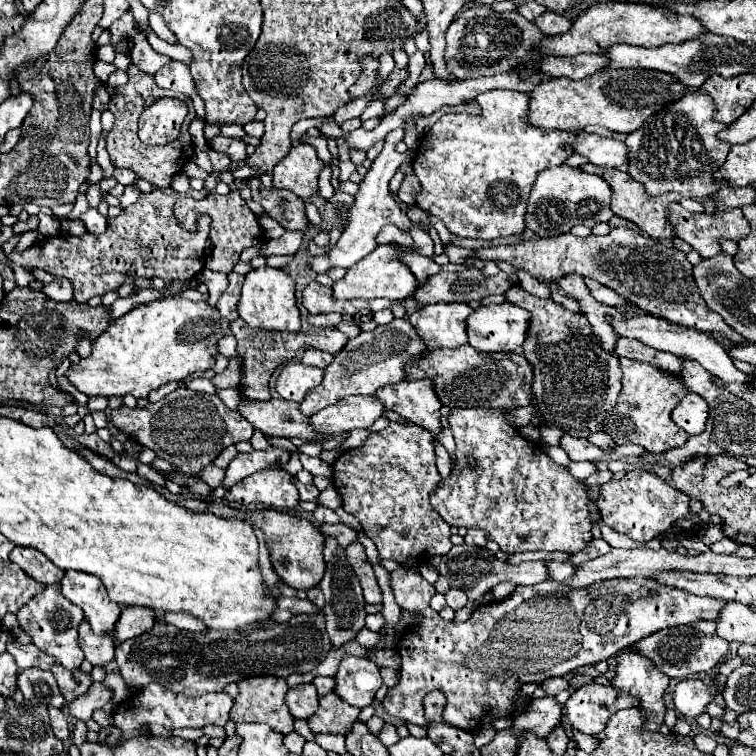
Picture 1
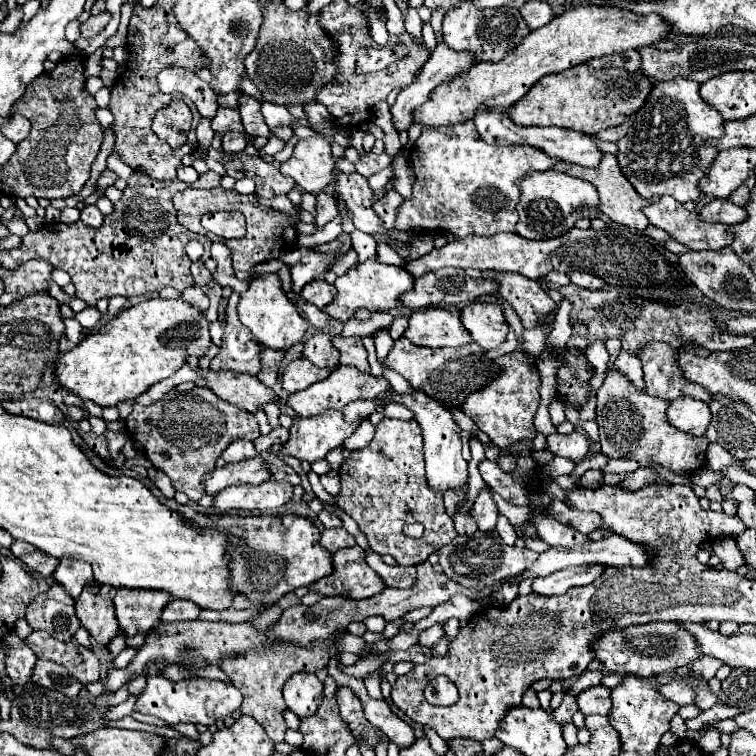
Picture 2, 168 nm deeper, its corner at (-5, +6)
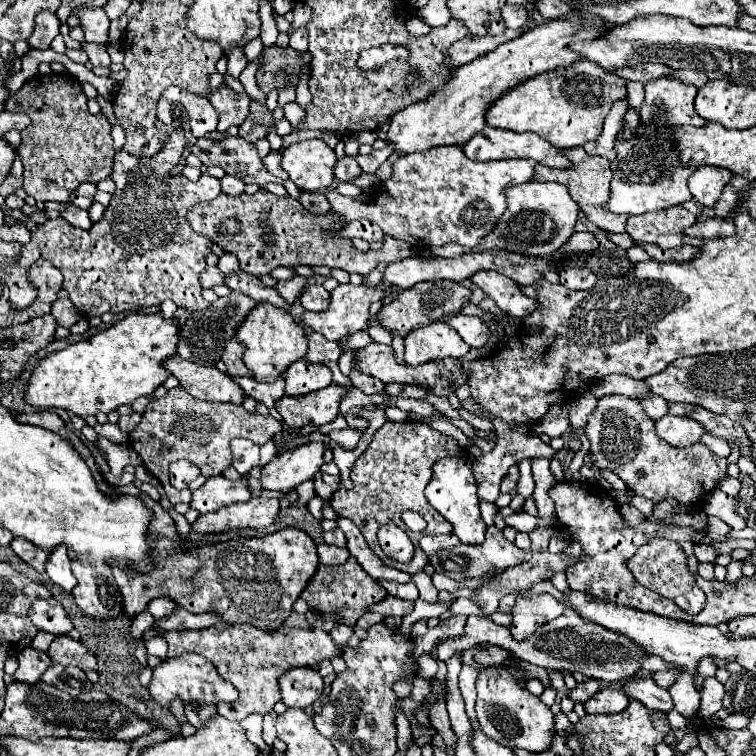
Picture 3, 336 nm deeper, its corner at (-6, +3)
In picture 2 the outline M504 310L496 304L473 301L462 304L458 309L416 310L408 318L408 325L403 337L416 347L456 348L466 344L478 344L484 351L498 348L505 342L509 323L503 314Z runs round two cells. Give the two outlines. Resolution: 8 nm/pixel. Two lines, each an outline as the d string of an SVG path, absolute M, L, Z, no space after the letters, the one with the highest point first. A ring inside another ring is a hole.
M471 301L460 305L458 310L461 324L468 330L473 343L484 351L498 348L505 342L509 323L499 305Z
M458 309L416 310L408 318L403 337L416 347L456 348L472 344L468 330L463 327Z

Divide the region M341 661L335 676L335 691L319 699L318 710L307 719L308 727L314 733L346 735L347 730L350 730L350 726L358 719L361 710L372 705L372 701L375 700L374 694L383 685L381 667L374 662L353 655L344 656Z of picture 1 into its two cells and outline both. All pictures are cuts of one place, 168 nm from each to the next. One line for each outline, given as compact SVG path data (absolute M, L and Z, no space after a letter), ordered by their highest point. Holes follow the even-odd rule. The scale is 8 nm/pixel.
M353 655L342 658L335 676L335 693L360 710L372 705L380 686L383 685L381 667L370 660Z
M335 691L318 701L318 710L307 719L308 727L314 733L346 735L361 712L350 703L340 700Z

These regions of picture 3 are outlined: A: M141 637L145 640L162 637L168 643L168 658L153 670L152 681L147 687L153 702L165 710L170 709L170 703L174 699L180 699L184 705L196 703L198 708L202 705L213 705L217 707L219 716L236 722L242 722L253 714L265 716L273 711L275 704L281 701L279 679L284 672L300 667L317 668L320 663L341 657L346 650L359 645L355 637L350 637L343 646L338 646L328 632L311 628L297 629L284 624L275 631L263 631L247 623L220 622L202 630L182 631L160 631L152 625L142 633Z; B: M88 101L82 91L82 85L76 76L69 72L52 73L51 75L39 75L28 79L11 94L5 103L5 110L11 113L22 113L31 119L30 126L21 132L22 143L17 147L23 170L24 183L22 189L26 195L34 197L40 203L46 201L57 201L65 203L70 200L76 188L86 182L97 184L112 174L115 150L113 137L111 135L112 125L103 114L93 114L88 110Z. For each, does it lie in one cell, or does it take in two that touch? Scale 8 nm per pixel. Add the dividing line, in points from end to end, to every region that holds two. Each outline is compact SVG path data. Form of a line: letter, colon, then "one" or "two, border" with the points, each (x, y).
A: two, border (168, 657), (188, 651), (209, 660), (238, 694), (236, 700), (222, 701), (216, 706)
B: one

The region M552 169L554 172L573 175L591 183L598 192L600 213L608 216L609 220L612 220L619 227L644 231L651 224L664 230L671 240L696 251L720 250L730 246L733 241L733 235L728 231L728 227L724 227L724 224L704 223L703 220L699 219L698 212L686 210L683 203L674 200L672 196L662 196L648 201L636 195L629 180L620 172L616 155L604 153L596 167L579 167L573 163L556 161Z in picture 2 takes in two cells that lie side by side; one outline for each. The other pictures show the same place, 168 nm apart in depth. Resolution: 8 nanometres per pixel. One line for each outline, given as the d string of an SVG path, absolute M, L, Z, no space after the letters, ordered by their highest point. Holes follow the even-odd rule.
M604 153L603 156L600 157L599 165L596 165L596 167L579 167L573 163L556 161L555 166L553 166L552 169L554 172L573 175L574 177L587 180L588 183L591 183L592 187L595 187L596 192L598 192L598 207L600 213L608 216L609 220L612 220L619 227L626 227L640 231L644 231L647 228L648 221L641 210L644 206L648 206L651 201L636 195L635 189L631 186L629 180L627 180L626 176L623 176L623 173L620 172L616 155Z
M662 196L651 200L648 206L641 210L646 216L648 225L653 225L664 230L671 238L691 250L720 250L730 246L733 235L728 231L728 227L719 223L704 223L699 219L698 212L688 211L683 207L683 203L674 200L672 196Z

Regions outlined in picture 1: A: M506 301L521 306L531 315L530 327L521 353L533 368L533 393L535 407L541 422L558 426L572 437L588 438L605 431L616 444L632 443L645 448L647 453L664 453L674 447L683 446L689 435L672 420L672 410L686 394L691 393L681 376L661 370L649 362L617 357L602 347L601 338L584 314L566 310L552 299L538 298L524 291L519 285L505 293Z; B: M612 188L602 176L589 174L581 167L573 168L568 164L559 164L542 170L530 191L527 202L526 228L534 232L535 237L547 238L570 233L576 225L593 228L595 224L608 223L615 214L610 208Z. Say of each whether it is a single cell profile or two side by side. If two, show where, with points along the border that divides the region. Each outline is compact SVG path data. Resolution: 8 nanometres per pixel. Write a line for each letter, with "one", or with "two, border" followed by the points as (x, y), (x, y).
A: two, border (619, 357), (620, 393), (604, 424), (605, 430)
B: one

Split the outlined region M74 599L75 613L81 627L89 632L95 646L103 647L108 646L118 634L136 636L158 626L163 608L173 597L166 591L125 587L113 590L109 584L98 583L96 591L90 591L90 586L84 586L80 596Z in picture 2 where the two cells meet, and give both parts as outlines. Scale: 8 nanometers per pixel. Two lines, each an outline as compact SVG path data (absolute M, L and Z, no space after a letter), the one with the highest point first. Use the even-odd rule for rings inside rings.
M98 583L96 591L84 586L80 596L74 599L81 627L89 632L95 646L108 646L112 639L121 634L111 585Z
M114 589L113 603L121 633L136 636L158 626L163 608L172 599L171 593L166 591Z

